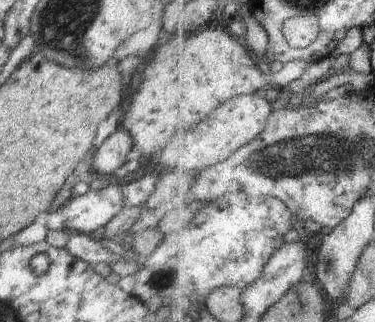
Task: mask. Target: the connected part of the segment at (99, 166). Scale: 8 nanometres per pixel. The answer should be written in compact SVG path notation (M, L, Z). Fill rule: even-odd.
M122 127L118 128L117 132L113 132L93 154L92 171L99 176L113 174L125 164L127 154L131 150L131 136Z

